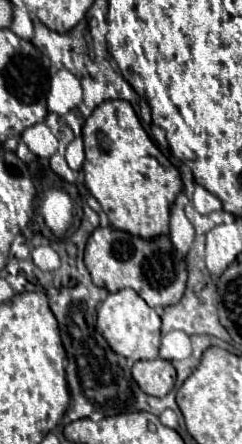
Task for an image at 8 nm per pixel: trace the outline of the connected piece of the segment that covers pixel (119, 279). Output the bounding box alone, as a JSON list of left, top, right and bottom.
[85,228,187,308]

